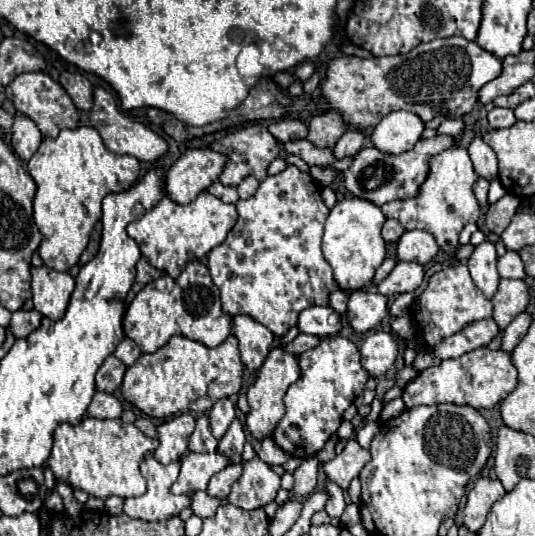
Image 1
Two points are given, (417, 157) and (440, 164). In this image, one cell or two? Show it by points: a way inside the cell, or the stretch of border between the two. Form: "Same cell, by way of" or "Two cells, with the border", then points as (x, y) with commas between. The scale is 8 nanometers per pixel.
Two cells, with the border (381, 207), (395, 199), (399, 200), (416, 196), (420, 186), (426, 180), (426, 176), (428, 176), (428, 160), (432, 156), (454, 147), (457, 143)

